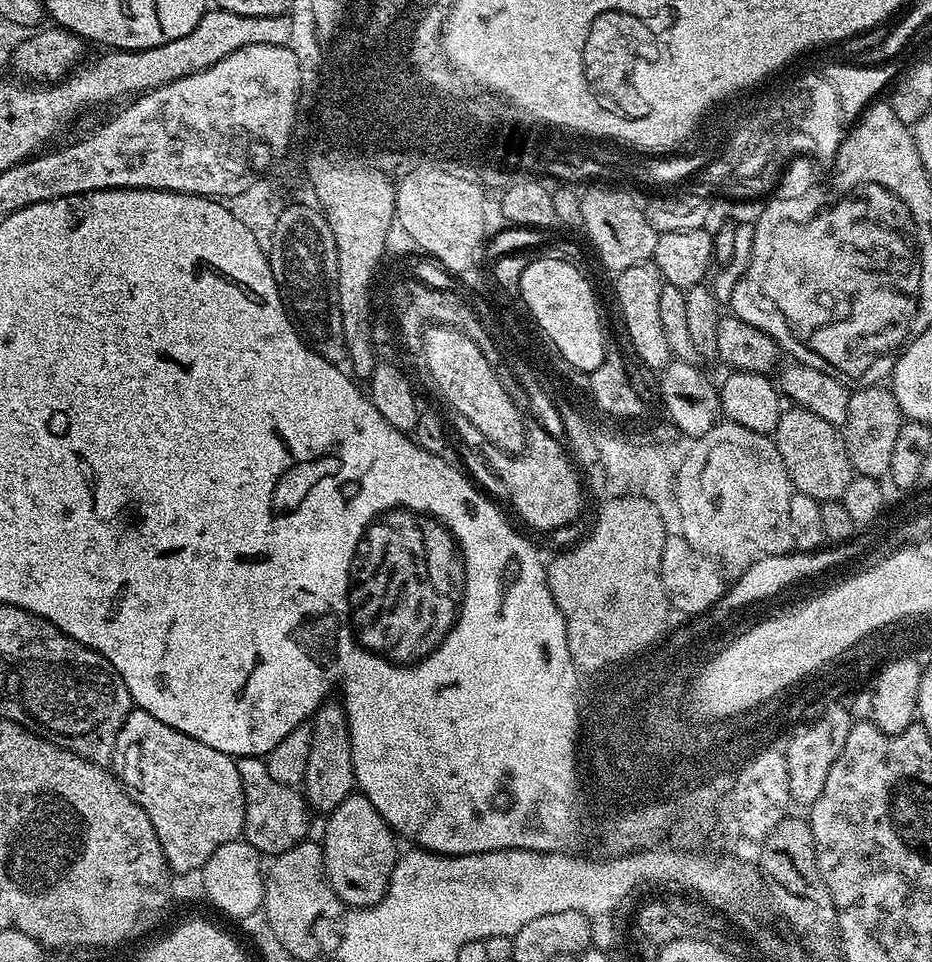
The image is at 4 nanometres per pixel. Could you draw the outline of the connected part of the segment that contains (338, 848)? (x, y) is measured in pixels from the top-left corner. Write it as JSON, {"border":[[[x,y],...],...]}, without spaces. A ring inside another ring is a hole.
{"border":[[[362,794],[347,796],[333,812],[327,813],[328,825],[324,828],[324,870],[328,878],[328,887],[337,901],[340,900],[349,909],[369,908],[388,893],[388,883],[398,859],[397,837],[388,823],[374,810],[374,806]]]}

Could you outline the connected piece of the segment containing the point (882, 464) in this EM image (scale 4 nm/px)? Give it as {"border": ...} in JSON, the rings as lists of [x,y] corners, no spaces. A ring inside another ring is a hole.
{"border":[[[883,383],[865,384],[857,387],[850,398],[850,410],[846,413],[842,435],[846,450],[850,454],[852,471],[856,476],[887,477],[890,457],[894,454],[894,442],[898,438],[898,430],[902,430],[906,419],[891,387],[885,392],[880,392],[883,385]]]}

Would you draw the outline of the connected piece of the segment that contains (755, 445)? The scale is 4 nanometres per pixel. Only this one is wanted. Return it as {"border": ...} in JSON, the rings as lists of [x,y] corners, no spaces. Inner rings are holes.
{"border":[[[724,420],[693,444],[696,445],[687,449],[684,460],[679,461],[674,472],[674,499],[680,511],[679,535],[684,536],[694,550],[715,560],[732,578],[750,570],[750,566],[762,558],[793,551],[790,498],[794,489],[775,439],[763,432],[746,430],[746,426],[738,426],[732,420]]]}

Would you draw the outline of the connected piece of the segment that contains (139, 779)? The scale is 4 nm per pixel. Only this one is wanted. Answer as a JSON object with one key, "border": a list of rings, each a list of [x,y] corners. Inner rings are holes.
{"border":[[[136,708],[122,722],[122,730],[118,730],[114,768],[134,802],[146,810],[173,873],[199,873],[223,843],[241,839],[244,830],[242,778],[238,778],[236,760],[222,754],[222,750],[214,750],[214,746],[206,746],[206,742],[198,742],[198,738],[190,738],[174,730],[174,726],[158,722],[154,714]]]}

